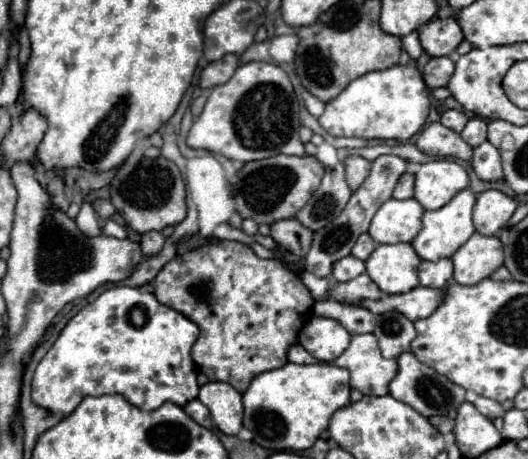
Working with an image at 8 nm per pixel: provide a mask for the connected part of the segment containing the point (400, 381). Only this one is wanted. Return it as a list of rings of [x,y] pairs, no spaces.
[[[406,351],[398,357],[398,375],[390,383],[390,395],[402,403],[408,403],[414,407],[420,415],[432,417],[432,415],[456,415],[458,407],[464,403],[464,387],[452,383],[448,377],[440,375],[432,367],[420,363],[414,353]]]

